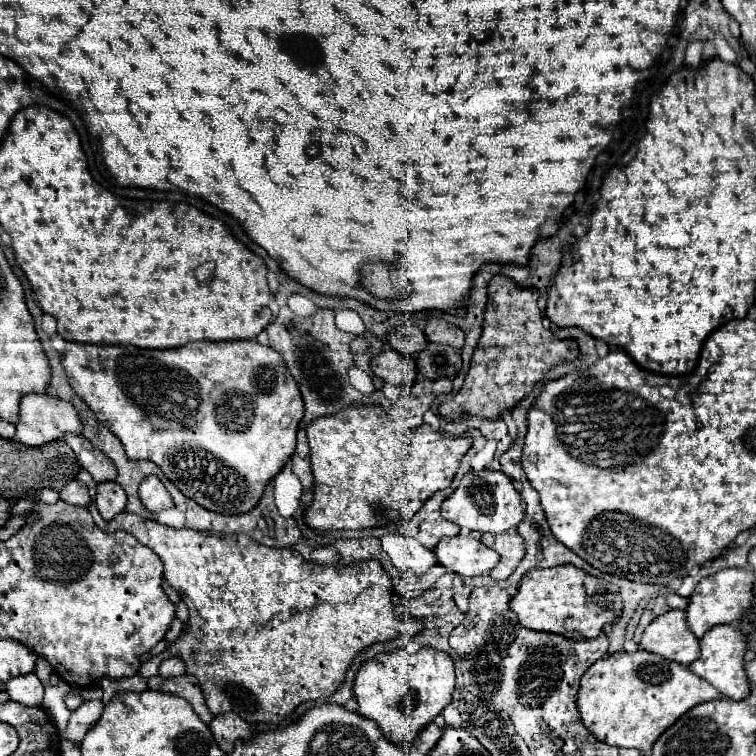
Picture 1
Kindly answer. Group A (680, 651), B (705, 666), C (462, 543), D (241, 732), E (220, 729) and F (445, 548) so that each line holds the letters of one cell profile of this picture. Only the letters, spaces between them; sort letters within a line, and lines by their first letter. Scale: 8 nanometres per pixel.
A
B
C F
D E

